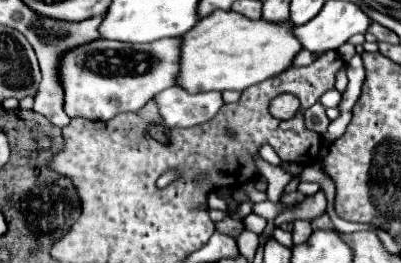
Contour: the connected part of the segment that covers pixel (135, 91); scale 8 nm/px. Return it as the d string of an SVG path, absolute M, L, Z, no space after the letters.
M165 38L149 44L99 40L75 48L61 60L65 112L87 120L111 120L121 112L135 112L149 98L175 84L181 60L181 40Z

